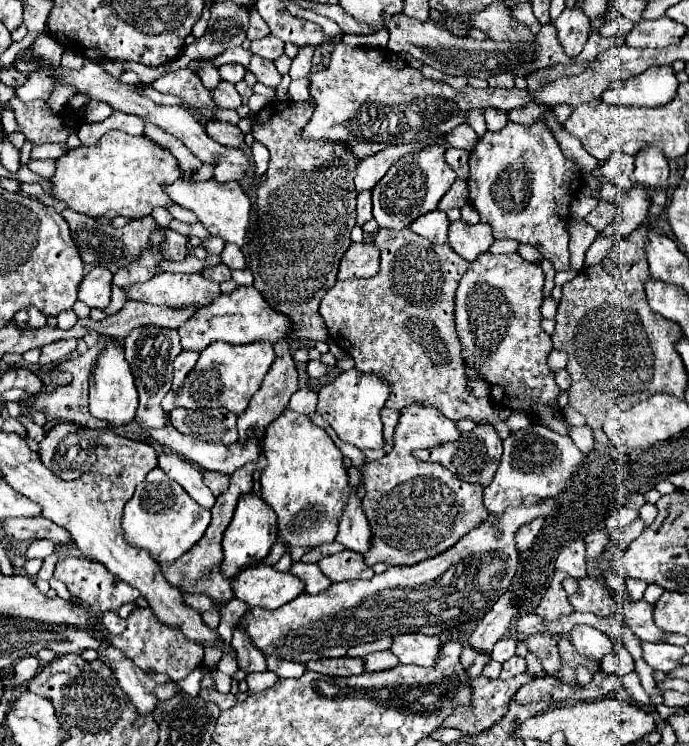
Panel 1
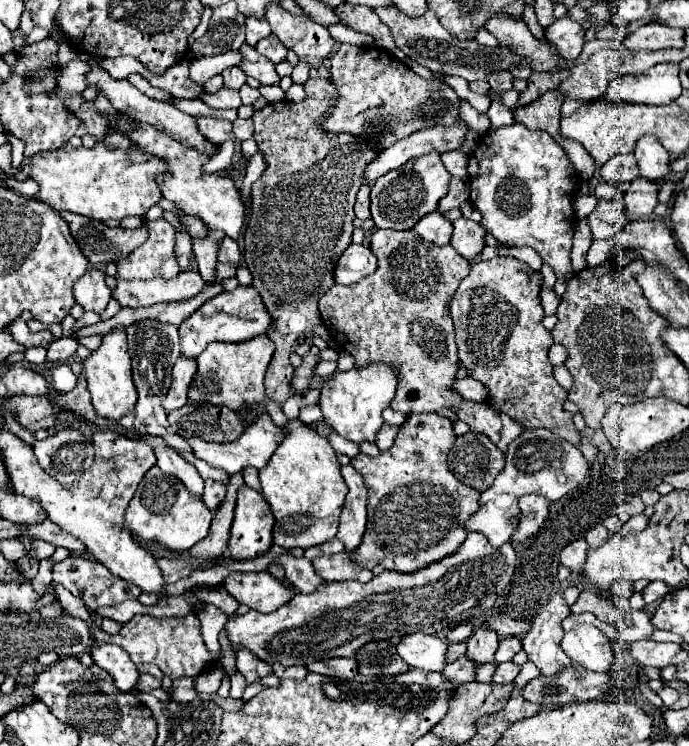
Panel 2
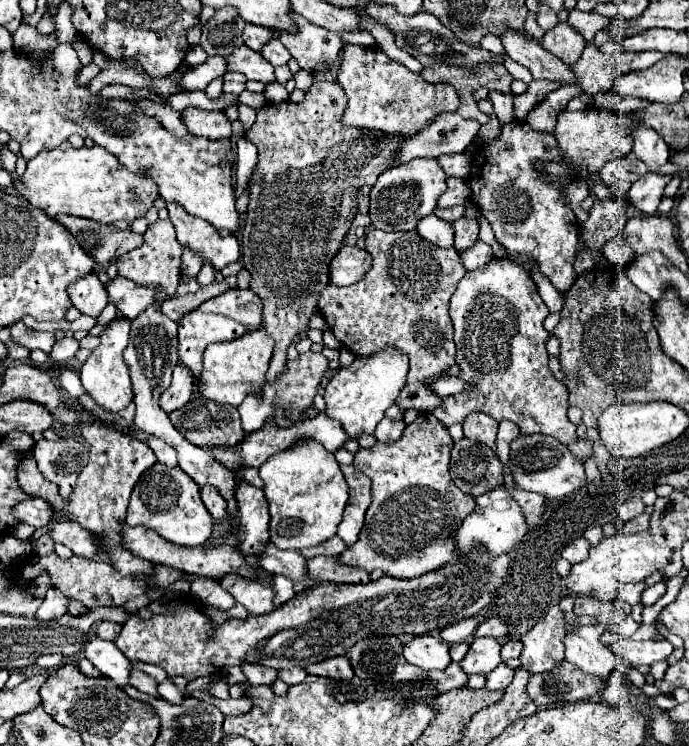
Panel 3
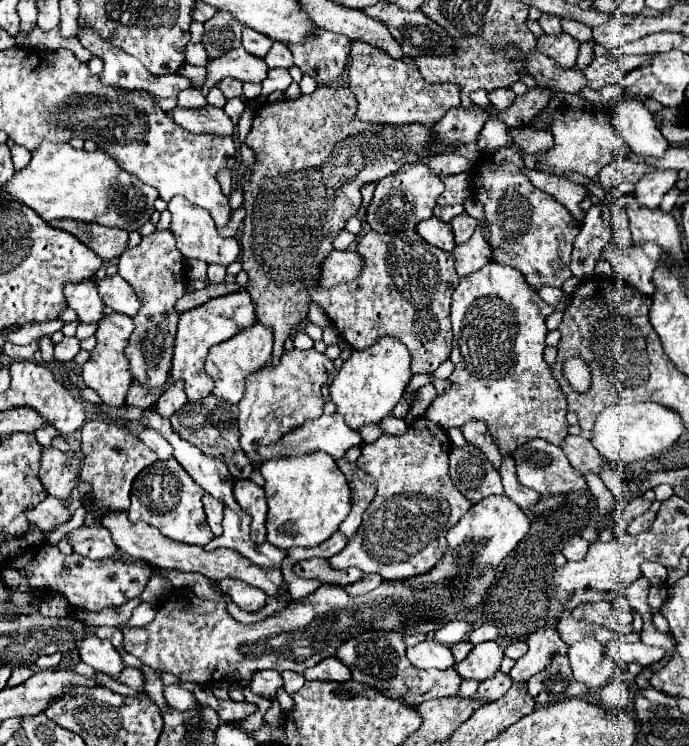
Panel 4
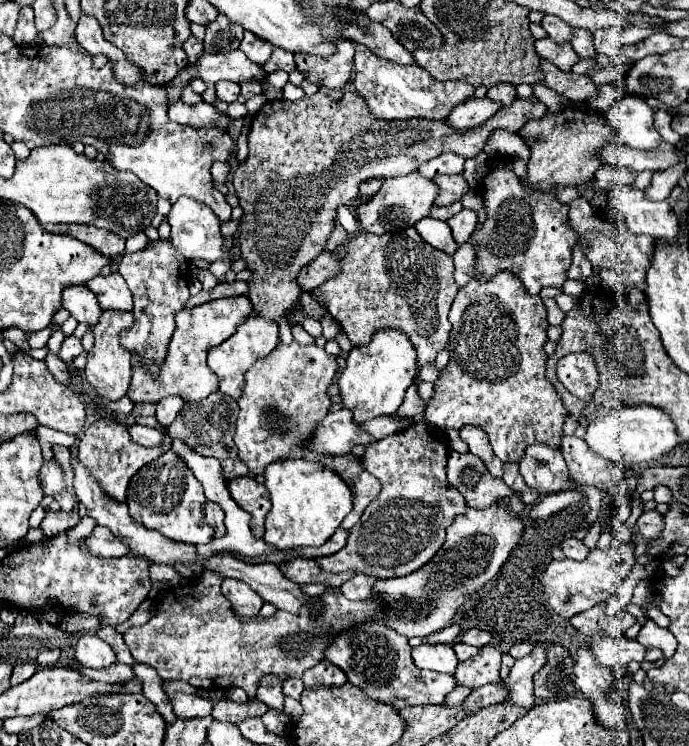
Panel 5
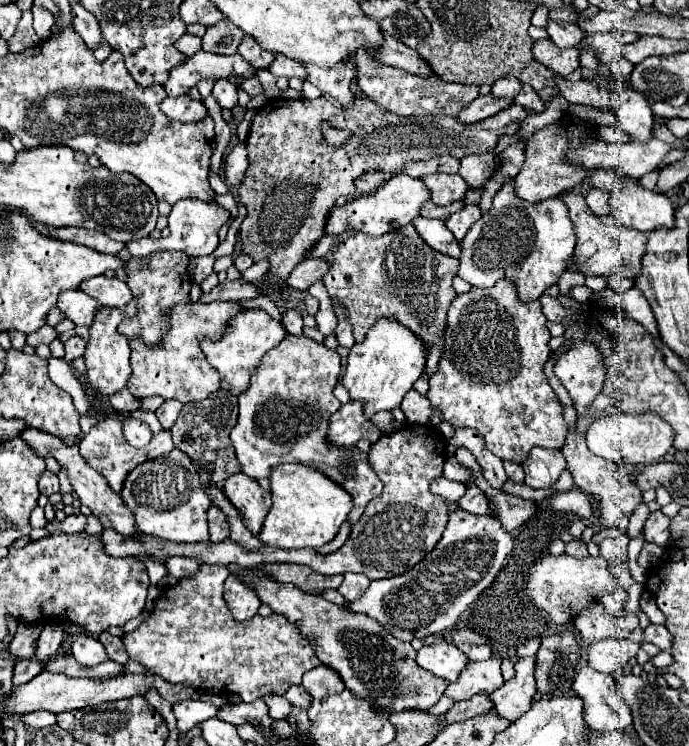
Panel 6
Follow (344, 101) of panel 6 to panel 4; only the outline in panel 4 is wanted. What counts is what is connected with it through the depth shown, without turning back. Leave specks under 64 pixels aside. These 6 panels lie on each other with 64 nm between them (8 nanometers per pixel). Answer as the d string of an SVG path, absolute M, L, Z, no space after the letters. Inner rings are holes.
M316 30L304 44L292 44L288 48L302 74L312 76L316 82L336 82L344 74L350 58L348 36L328 30Z

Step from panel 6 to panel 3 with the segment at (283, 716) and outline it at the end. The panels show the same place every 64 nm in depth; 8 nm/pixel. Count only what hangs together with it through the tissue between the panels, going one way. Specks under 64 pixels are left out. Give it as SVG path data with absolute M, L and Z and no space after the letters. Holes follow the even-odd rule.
M244 664L242 670L252 686L260 686L260 684L272 686L278 680L278 672L274 668L260 668L258 664Z

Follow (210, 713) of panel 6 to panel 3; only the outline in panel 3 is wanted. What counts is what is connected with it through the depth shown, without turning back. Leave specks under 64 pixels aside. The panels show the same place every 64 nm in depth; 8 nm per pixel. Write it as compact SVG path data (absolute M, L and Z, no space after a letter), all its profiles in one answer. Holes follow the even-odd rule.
M170 678L158 686L158 694L160 694L160 698L164 698L170 704L182 704L186 700L186 694L182 690L178 690Z

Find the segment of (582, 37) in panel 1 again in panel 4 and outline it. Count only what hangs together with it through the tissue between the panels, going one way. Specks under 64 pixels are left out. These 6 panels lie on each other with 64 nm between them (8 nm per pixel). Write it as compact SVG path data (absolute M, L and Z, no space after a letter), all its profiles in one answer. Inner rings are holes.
M566 32L560 36L544 34L542 38L538 38L538 44L536 44L538 52L554 58L562 68L574 68L578 58L578 48L580 44L576 44L576 40Z

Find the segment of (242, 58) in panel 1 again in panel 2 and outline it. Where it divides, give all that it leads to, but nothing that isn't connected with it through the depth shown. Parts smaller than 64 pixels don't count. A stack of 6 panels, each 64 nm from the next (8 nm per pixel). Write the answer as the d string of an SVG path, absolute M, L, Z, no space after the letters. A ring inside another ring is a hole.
M226 52L210 58L196 58L192 60L192 70L190 70L190 80L204 86L212 76L222 74L226 68L232 68L240 62L240 52Z

